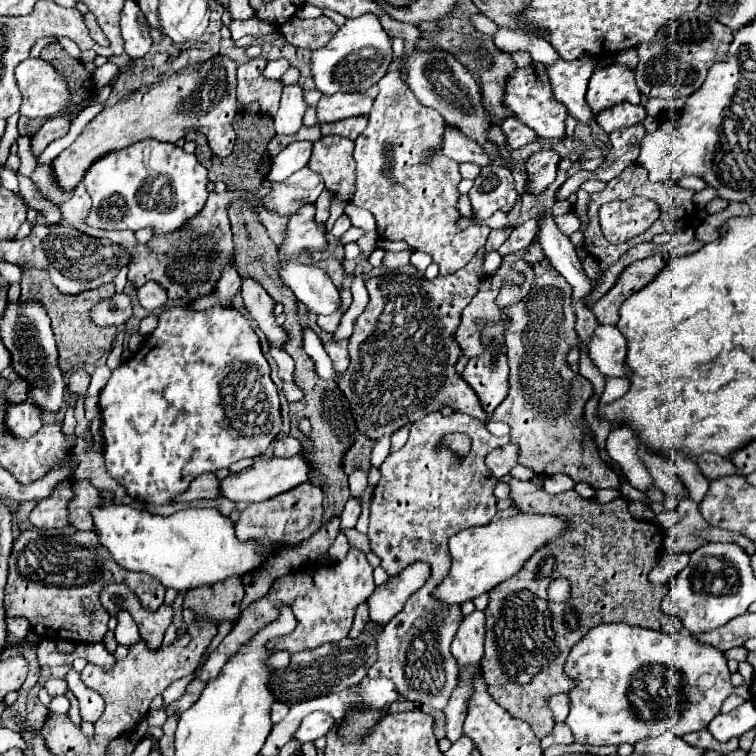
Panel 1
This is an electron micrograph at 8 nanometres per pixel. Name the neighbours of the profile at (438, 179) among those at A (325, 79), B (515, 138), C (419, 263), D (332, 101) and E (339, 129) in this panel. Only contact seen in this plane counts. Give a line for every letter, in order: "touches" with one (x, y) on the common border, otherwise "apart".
A: touches (385, 74)
B: apart
C: touches (425, 253)
D: touches (370, 108)
E: touches (363, 129)

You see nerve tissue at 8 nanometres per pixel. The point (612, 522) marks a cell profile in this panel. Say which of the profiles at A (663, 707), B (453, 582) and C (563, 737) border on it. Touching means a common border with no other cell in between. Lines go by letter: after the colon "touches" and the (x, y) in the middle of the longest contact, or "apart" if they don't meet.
A: touches (617, 622)
B: touches (539, 548)
C: touches (549, 732)

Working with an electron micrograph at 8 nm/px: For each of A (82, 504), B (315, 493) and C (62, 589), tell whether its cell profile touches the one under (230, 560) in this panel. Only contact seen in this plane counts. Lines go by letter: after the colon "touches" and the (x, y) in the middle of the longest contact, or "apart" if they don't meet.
A: touches (92, 515)
B: touches (253, 537)
C: touches (125, 568)

